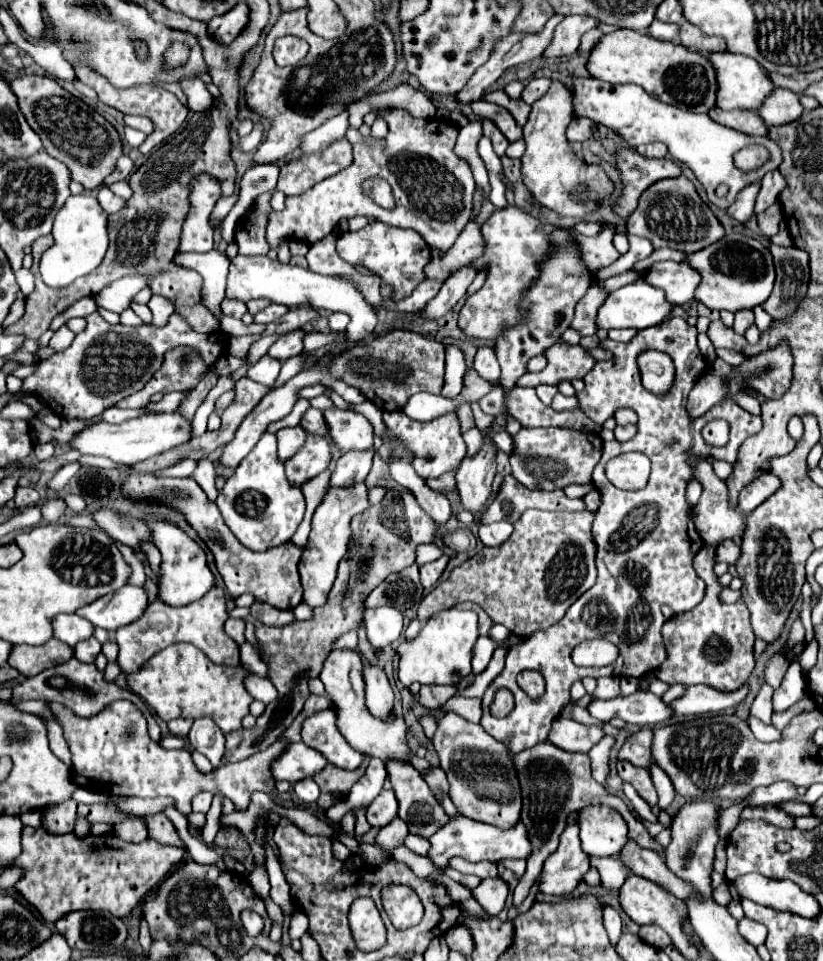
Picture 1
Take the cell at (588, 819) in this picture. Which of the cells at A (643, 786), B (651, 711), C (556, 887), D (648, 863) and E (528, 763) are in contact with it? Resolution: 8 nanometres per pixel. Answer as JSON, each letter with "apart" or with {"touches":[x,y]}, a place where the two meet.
{"A":"apart","B":"apart","C":{"touches":[580,842]},"D":{"touches":[623,846]},"E":{"touches":[611,808]}}

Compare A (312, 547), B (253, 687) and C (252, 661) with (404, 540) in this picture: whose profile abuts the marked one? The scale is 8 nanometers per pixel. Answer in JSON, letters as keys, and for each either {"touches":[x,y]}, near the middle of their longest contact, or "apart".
{"A":{"touches":[343,556]},"B":{"touches":[276,690]},"C":{"touches":[263,662]}}

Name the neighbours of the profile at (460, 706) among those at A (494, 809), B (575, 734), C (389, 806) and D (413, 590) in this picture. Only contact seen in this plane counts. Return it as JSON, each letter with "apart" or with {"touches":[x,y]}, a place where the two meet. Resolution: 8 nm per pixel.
{"A":{"touches":[461,716]},"B":"apart","C":"apart","D":"apart"}

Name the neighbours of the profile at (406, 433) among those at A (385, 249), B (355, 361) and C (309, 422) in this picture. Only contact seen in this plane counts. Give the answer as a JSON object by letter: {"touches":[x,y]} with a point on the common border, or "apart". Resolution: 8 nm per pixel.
{"A":"apart","B":{"touches":[392,411]},"C":"apart"}

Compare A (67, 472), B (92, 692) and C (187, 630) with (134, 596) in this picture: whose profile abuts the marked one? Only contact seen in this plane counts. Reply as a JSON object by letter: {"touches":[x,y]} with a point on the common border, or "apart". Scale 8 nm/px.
{"A":"apart","B":"apart","C":{"touches":[133,621]}}

